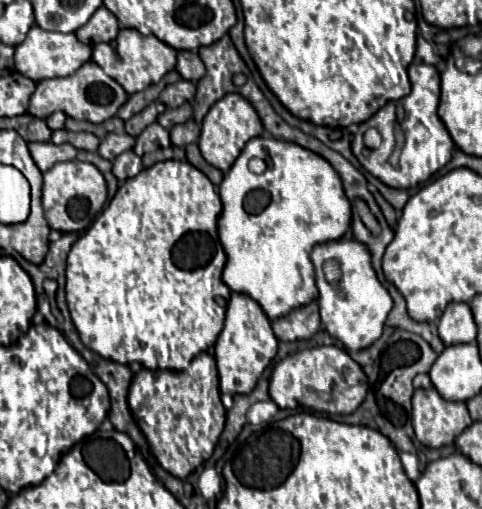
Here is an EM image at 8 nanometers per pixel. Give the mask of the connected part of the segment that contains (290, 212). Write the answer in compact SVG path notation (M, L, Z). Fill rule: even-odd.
M266 135L254 137L242 149L230 175L224 175L218 193L224 205L224 227L222 215L218 219L218 247L222 245L222 261L226 261L222 283L232 291L250 295L264 309L268 319L282 317L314 301L318 289L310 251L316 243L344 237L350 227L350 203L332 165L296 143ZM252 157L264 161L270 157L272 165L268 165L262 175L256 175L248 169ZM254 189L270 191L270 205L258 215L244 211L244 197Z

